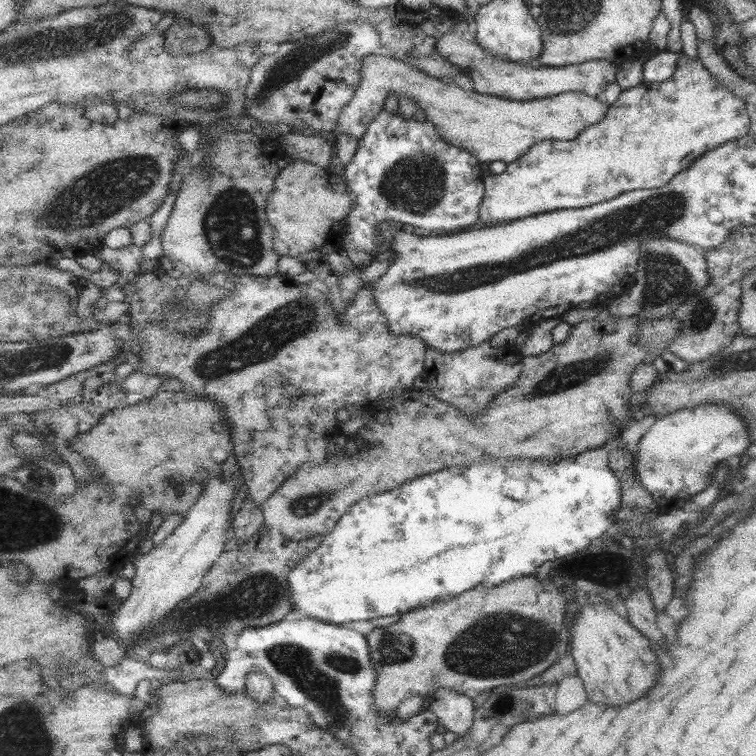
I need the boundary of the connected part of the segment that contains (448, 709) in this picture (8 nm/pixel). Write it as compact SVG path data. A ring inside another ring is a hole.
M439 687L429 700L429 708L438 716L438 721L458 737L464 737L474 725L476 709L470 694L459 694L451 687Z

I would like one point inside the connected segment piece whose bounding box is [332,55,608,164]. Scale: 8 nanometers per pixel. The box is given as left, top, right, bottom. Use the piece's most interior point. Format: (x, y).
(492, 128)

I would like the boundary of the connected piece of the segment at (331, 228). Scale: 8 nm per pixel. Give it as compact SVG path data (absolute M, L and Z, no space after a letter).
M303 159L293 160L282 169L276 179L275 191L267 199L268 219L276 230L274 245L278 253L280 256L294 257L305 264L311 259L318 258L322 261L333 250L343 250L344 225L354 207L352 191L342 174L334 174L325 167Z

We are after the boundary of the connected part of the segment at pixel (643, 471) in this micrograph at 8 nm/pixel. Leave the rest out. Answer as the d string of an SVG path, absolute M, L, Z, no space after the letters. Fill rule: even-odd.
M703 404L670 413L657 417L641 436L632 464L637 482L663 512L679 508L679 502L707 488L715 465L738 459L750 445L747 425L727 406Z

